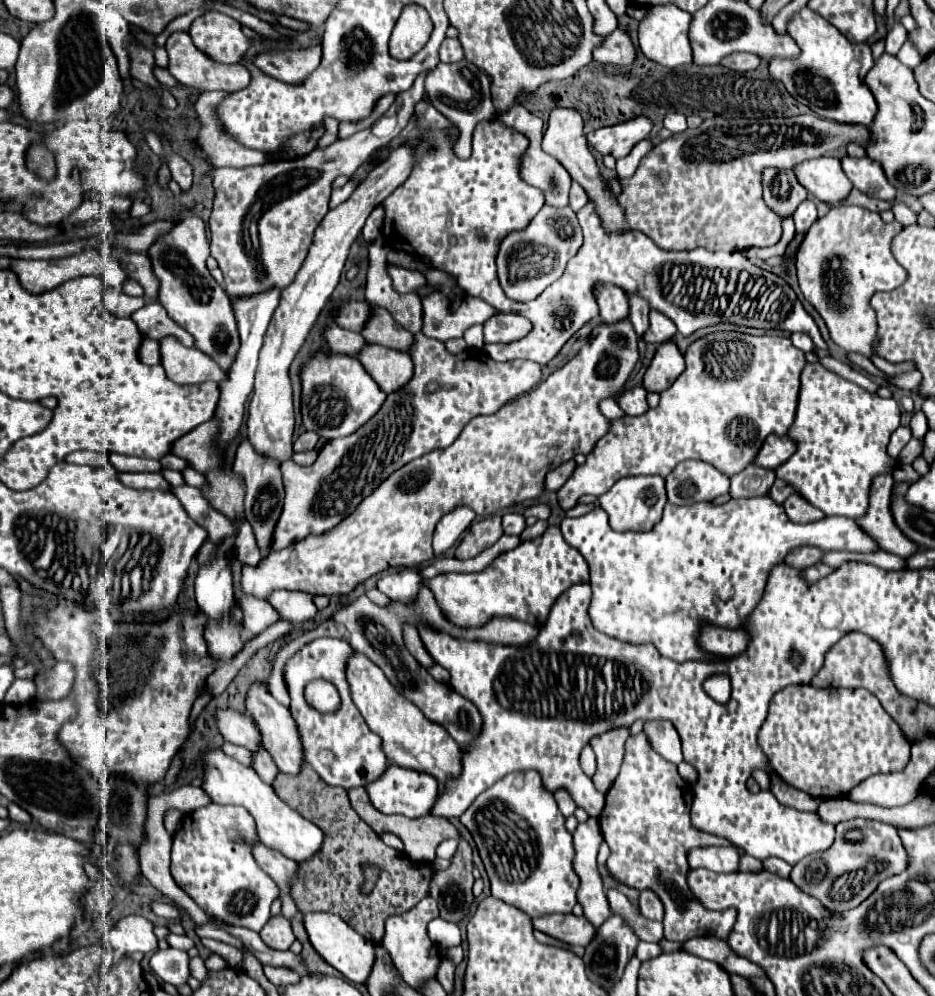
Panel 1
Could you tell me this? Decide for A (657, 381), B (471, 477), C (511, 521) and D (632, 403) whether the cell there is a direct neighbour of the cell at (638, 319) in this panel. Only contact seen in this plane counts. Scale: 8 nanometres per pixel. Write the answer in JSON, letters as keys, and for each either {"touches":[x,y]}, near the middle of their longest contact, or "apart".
{"A":"apart","B":{"touches":[633,327]},"C":"apart","D":"apart"}

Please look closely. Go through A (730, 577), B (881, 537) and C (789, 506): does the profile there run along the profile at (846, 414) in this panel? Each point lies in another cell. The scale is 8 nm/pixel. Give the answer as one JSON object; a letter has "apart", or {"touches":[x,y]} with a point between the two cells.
{"A":{"touches":[841,515]},"B":{"touches":[868,492]},"C":{"touches":[810,503]}}

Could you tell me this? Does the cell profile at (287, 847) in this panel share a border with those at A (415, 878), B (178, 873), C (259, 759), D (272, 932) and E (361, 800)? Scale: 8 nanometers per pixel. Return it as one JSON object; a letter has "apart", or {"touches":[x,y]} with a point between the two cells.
{"A":{"touches":[304,818]},"B":{"touches":[241,807]},"C":{"touches":[260,776]},"D":"apart","E":"apart"}

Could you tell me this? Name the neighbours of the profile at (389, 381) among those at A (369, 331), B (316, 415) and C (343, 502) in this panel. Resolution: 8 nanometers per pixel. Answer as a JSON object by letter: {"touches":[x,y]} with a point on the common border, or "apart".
{"A":{"touches":[386,346]},"B":{"touches":[370,375]},"C":{"touches":[409,378]}}

